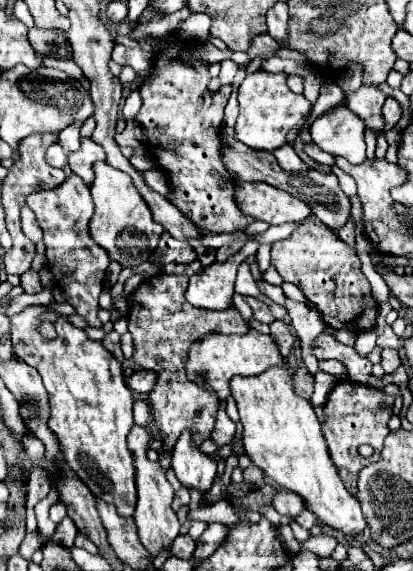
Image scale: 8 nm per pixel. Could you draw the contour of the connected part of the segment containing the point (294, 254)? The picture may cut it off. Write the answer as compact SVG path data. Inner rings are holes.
M314 215L305 219L291 236L273 243L271 263L283 281L297 285L307 301L319 309L327 327L349 333L375 329L379 303L371 295L371 285L361 271L355 249L341 245L341 239Z

